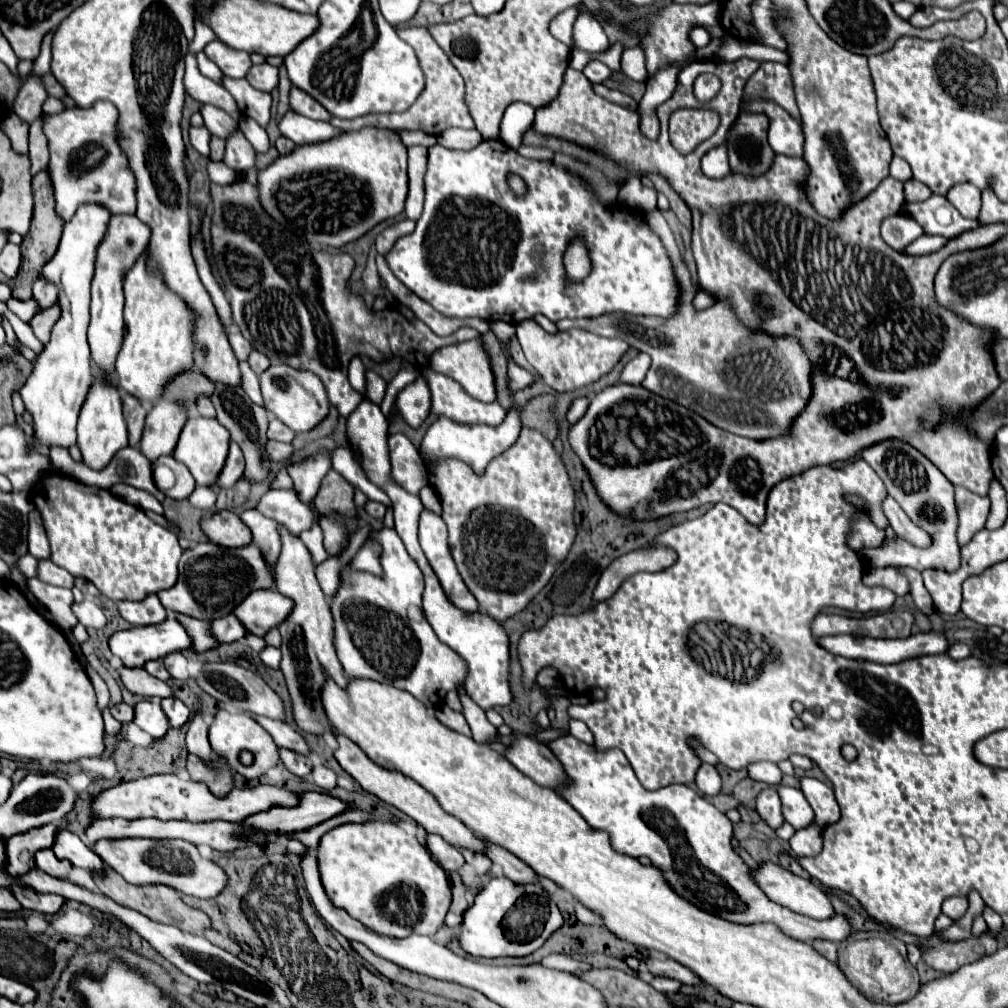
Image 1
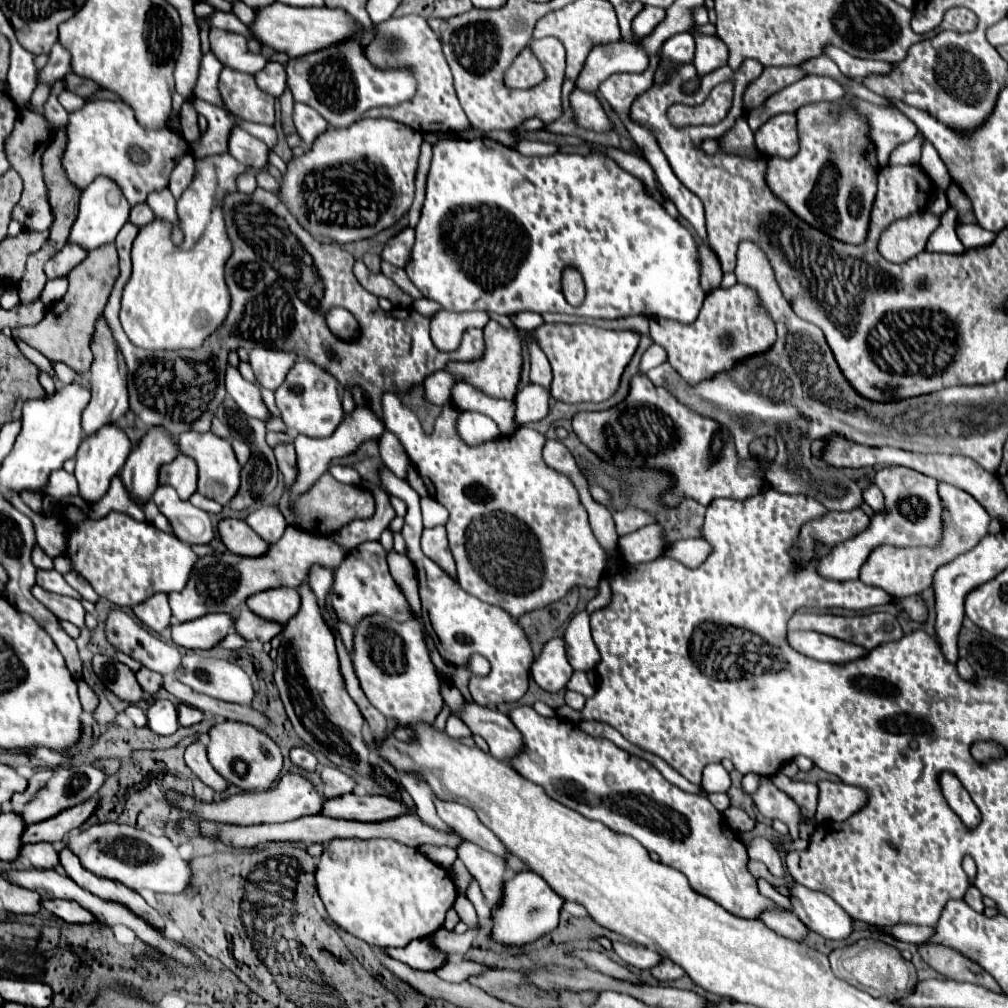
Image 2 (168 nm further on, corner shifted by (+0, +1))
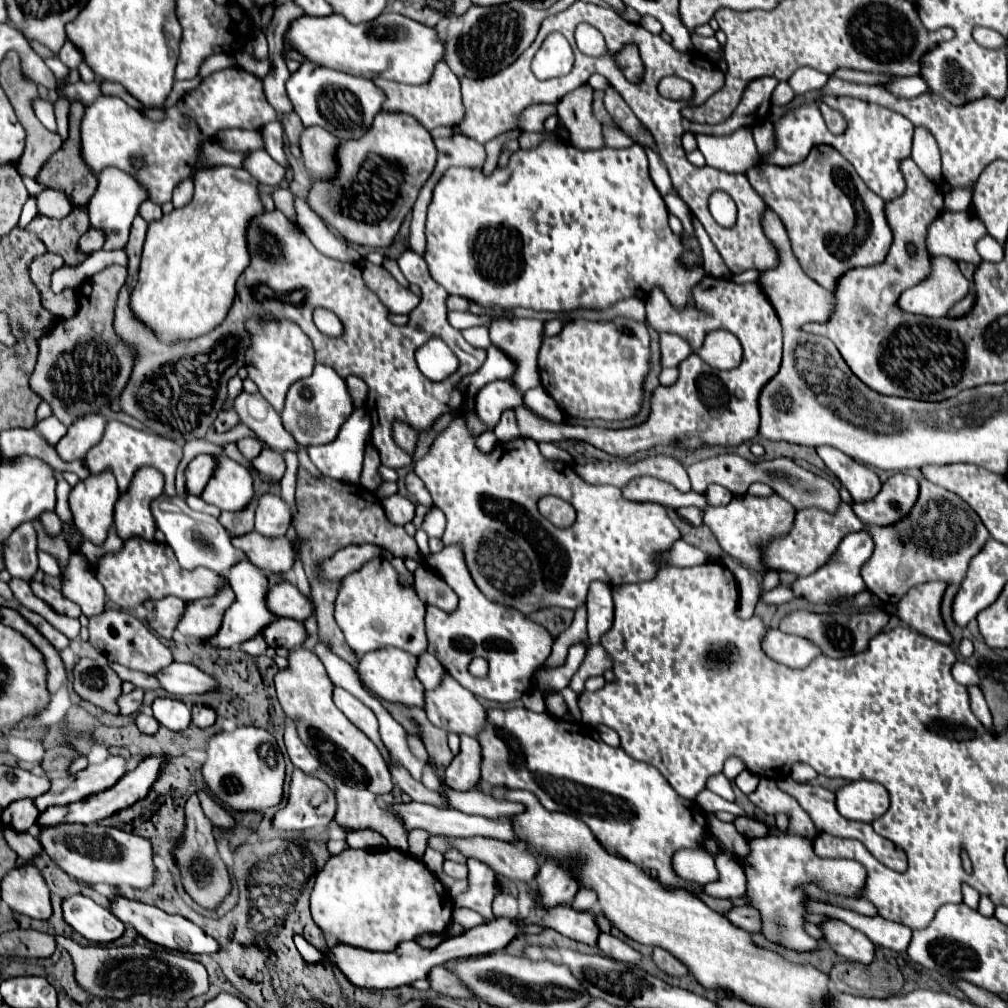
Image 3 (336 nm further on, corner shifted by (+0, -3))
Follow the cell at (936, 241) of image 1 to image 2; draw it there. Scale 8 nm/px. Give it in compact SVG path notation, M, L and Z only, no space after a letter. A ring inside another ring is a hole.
M949 205L941 219L943 219L943 223L941 223L943 227L937 229L929 237L927 249L935 251L935 253L949 253L949 255L961 255L961 253L965 253L965 247L957 239L957 233L953 229L955 227L955 219L957 219L957 209L953 205Z

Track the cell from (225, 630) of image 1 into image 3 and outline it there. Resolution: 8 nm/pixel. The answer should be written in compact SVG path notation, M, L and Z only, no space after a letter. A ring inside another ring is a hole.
M273 619L261 631L261 635L265 637L269 647L285 647L285 649L301 647L307 637L303 623L293 621L293 619Z

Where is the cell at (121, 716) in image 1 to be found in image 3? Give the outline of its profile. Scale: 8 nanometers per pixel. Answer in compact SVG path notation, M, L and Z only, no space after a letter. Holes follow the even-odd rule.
M137 713L135 725L137 725L137 727L139 727L139 731L141 731L141 733L145 733L145 735L153 735L153 733L159 729L159 723L157 723L153 717L143 715L143 713Z

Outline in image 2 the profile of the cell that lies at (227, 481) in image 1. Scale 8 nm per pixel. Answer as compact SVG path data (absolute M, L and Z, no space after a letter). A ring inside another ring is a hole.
M233 439L231 443L233 443L233 451L235 451L235 455L237 455L239 463L241 463L241 465L245 465L245 463L247 463L247 459L249 459L249 455L251 455L249 445L247 445L245 441L241 441L241 439Z

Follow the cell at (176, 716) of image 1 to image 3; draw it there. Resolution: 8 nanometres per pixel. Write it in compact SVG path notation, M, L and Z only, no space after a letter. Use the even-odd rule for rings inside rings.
M195 705L193 707L193 725L195 727L209 727L209 725L213 725L215 723L215 713L213 713L213 709L209 709L209 707L205 707L205 705Z

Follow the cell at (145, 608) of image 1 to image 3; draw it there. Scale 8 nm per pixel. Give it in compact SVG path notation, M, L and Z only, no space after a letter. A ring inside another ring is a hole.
M163 597L157 601L147 601L143 605L147 609L147 625L161 637L171 639L171 633L181 617L185 601L181 601L179 597Z

